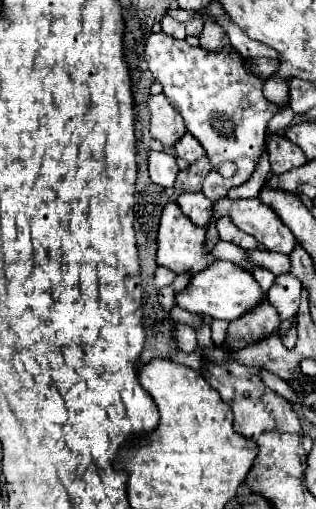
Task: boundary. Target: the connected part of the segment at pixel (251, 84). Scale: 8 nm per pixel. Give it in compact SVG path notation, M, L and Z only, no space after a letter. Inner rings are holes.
M161 31L151 33L145 39L143 53L149 71L153 73L155 81L161 83L165 97L185 119L187 131L199 139L207 151L213 169L205 177L201 191L211 201L225 197L231 187L245 183L255 171L255 165L263 153L267 123L281 111L281 107L285 107L285 103L277 105L263 95L263 85L267 79L253 73L247 59L243 59L233 47L207 51L203 47L189 45L187 41L173 39ZM225 161L233 161L237 165L237 173L231 179L225 179L215 171L215 167Z

